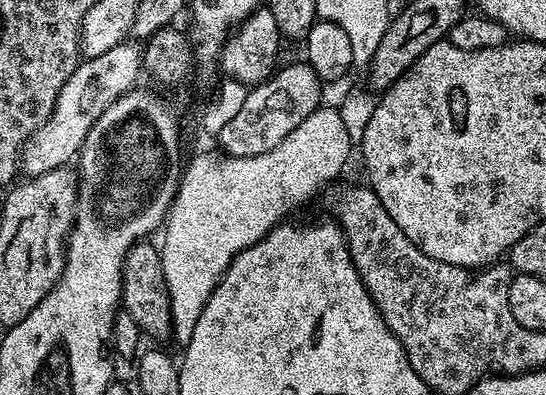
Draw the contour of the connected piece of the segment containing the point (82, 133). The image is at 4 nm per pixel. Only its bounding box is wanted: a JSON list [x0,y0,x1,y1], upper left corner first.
[20,42,143,177]

